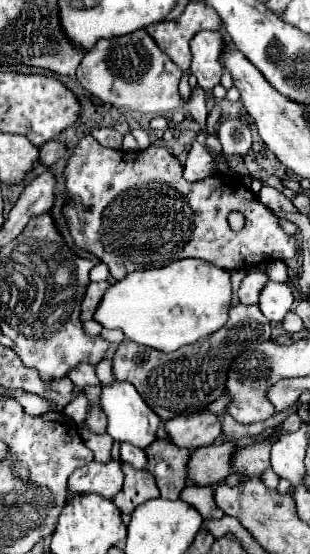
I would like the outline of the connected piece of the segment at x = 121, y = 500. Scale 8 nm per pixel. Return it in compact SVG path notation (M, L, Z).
M115 441L111 453L114 460L118 459L122 463L125 484L123 484L123 490L113 498L113 502L123 514L131 514L137 504L159 496L159 490L157 490L157 484L151 472L141 472L141 470L133 470L131 466L125 466L125 463L119 458L120 446L121 443Z

